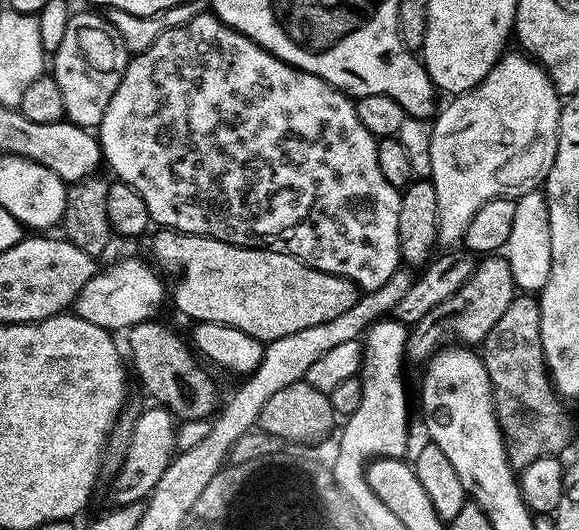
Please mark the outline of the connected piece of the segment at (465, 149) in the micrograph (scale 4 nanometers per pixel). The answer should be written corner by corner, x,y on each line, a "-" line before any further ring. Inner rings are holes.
521,51
503,52
498,61
488,71
488,75
474,89
468,90
467,93
457,94
453,98
451,105
441,106
440,112
433,118
434,130
430,133
430,174
428,180
434,185
436,191
436,207
438,208
438,241
442,245
454,245
463,240
468,231
468,223
472,223
472,215
497,197
509,197
517,199
524,193
535,192
545,182
546,173
552,167
556,159
556,147
558,146
558,114
560,112
560,95
554,90
554,85
550,82
550,77
542,70
542,66
532,57
526,56

